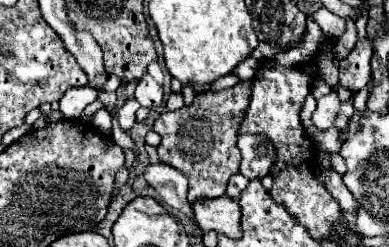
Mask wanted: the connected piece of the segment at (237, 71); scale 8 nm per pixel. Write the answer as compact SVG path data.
M248 56L246 60L242 60L242 62L232 70L232 74L238 76L240 82L244 82L244 80L250 80L252 72L256 72L256 66L258 66L258 60L254 60L252 56Z

